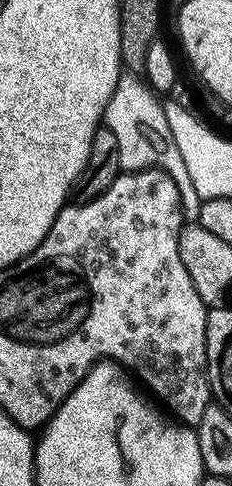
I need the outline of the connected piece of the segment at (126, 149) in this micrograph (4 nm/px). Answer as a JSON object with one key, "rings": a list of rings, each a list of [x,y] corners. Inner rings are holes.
{"rings":[[[119,78],[106,106],[104,125],[116,137],[119,168],[122,171],[146,171],[150,167],[156,167],[168,173],[168,177],[176,181],[176,189],[180,189],[183,220],[194,221],[198,218],[202,200],[198,198],[196,185],[192,185],[192,177],[188,177],[188,165],[184,165],[184,157],[180,157],[172,139],[162,105],[163,100],[141,78]]]}

